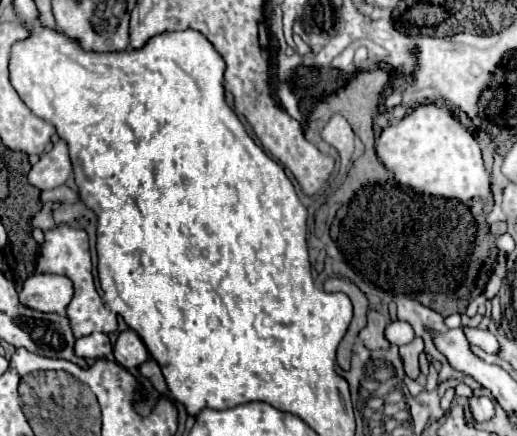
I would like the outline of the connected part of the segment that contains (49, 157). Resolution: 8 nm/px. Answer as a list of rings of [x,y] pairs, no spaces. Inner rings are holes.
[[[58,139],[50,151],[40,155],[40,161],[30,169],[28,179],[38,189],[54,189],[72,175],[72,163],[68,157],[68,145]]]

